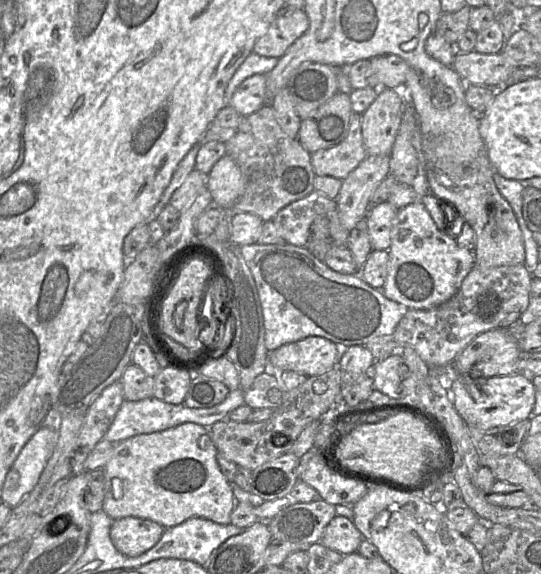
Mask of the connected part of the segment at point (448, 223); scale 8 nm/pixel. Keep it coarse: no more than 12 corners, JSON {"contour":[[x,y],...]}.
{"contour":[[430,192],[419,200],[442,233],[454,239],[465,220]]}

